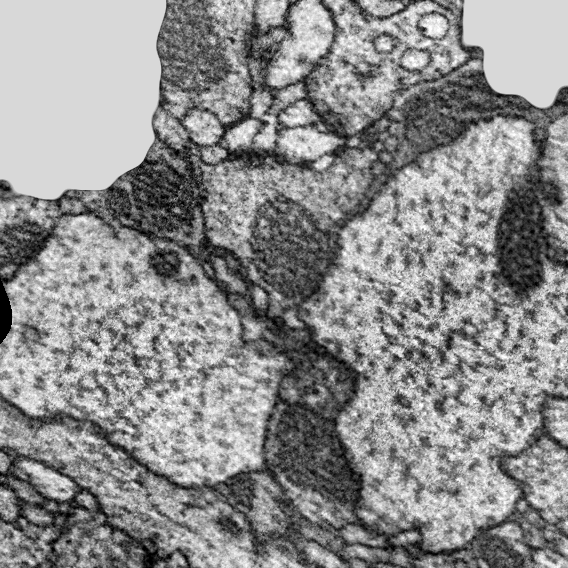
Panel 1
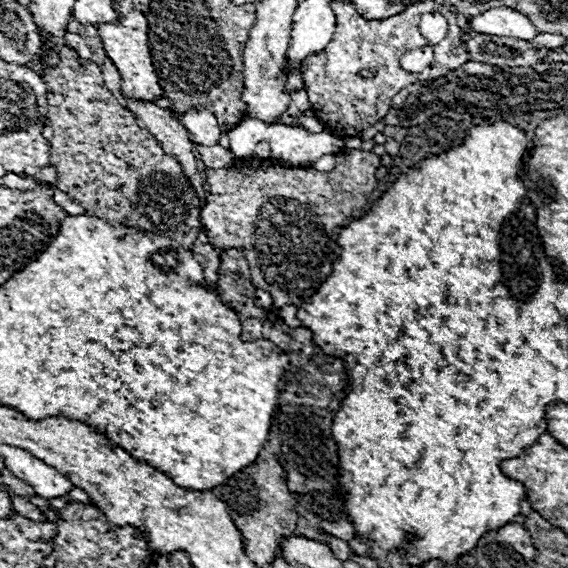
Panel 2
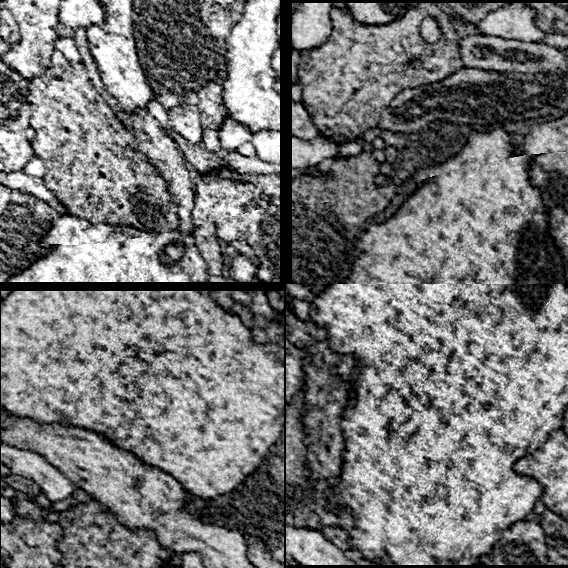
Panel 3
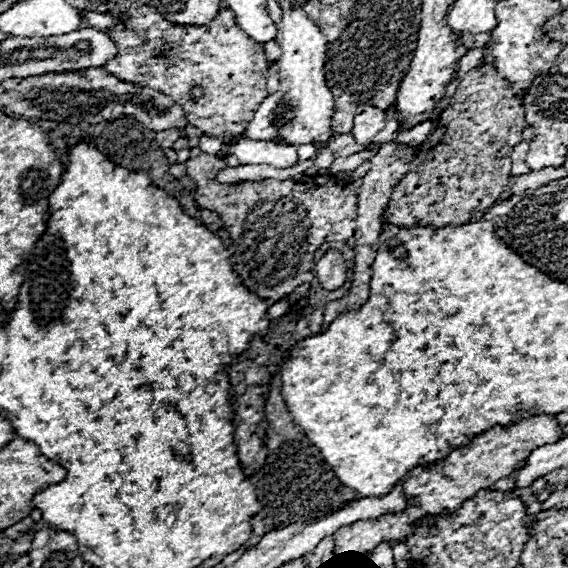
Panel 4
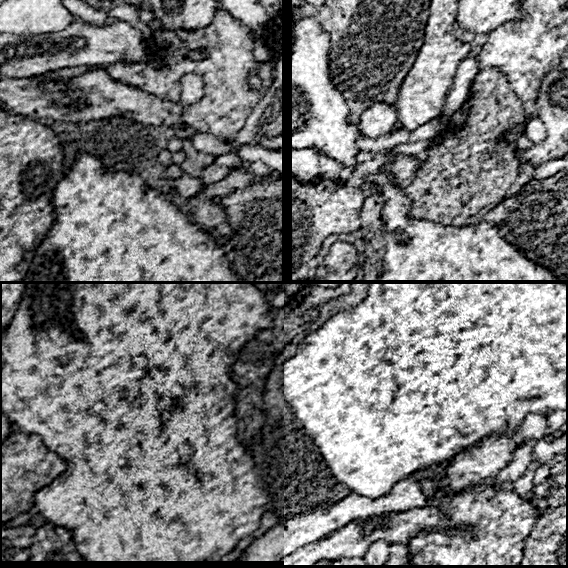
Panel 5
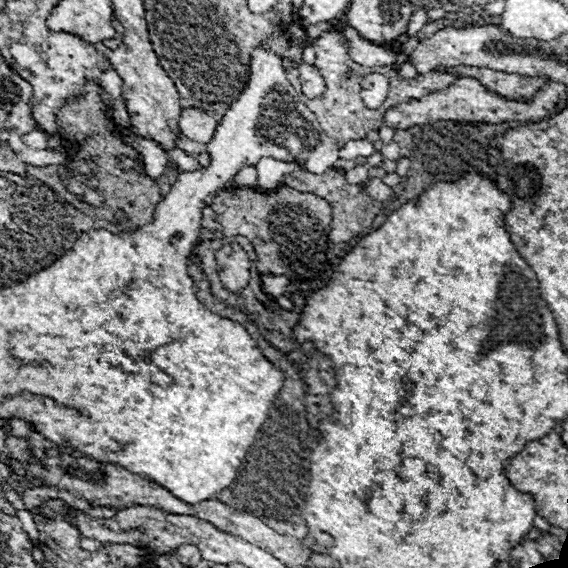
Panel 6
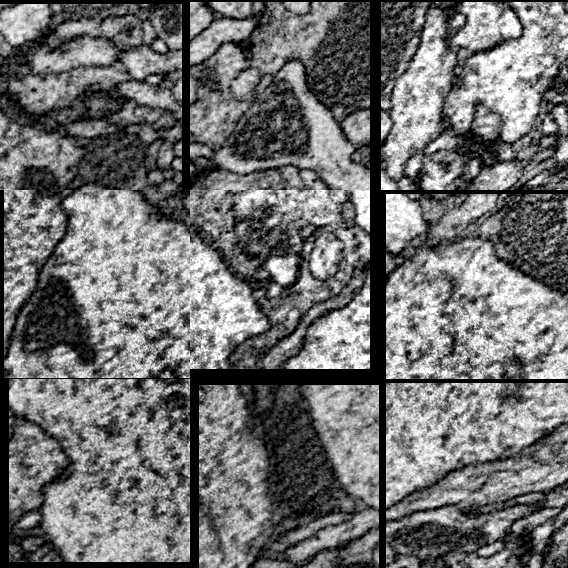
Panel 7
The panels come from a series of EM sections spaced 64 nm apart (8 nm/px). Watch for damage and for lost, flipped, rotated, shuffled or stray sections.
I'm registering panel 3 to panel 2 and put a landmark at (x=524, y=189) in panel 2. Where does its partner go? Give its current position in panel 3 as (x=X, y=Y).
(x=542, y=190)

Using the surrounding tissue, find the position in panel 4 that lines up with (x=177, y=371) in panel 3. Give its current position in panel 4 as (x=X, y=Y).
(x=401, y=365)

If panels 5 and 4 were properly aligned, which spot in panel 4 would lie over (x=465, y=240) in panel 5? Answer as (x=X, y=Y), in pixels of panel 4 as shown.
(x=458, y=244)

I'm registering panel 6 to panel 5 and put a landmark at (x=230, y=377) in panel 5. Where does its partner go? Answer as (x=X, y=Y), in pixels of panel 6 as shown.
(x=339, y=384)

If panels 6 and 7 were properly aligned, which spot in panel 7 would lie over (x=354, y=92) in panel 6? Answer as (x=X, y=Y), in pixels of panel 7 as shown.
(x=203, y=93)

